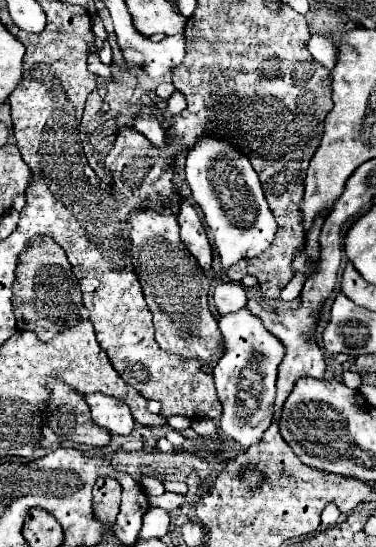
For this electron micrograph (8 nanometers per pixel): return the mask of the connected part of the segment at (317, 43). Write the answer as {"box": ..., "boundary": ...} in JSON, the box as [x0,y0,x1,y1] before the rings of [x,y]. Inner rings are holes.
{"box":[307,36,337,70],"boundary":[[[311,36],[307,46],[309,46],[311,56],[313,56],[317,62],[321,62],[325,68],[333,70],[333,66],[337,64],[337,48],[333,46],[333,40],[331,40],[331,38]]]}

